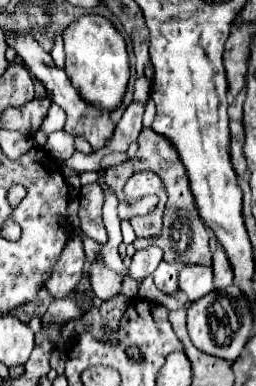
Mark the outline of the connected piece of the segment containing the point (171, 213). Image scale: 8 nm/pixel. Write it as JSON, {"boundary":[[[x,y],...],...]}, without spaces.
{"boundary":[[[143,128],[139,134],[139,150],[135,158],[129,158],[123,164],[117,164],[107,170],[107,184],[115,190],[115,194],[121,194],[121,188],[125,186],[129,174],[151,170],[155,172],[167,190],[167,204],[163,212],[163,230],[159,236],[153,238],[153,244],[157,244],[165,254],[163,260],[167,262],[185,262],[185,264],[211,264],[211,252],[209,252],[209,236],[205,232],[205,226],[201,224],[201,216],[195,206],[195,198],[189,186],[189,178],[185,172],[185,166],[175,150],[175,146],[161,134],[153,132],[151,128]]]}

